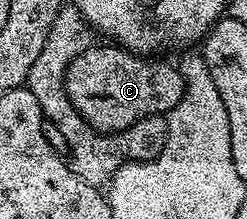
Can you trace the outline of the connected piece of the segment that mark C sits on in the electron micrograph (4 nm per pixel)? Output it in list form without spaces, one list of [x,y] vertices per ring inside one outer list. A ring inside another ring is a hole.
[[[92,43],[85,51],[81,51],[81,55],[77,55],[73,63],[69,63],[65,75],[65,87],[73,107],[77,107],[79,114],[94,129],[101,133],[116,133],[146,117],[169,114],[175,110],[177,103],[181,103],[187,82],[183,80],[182,72],[176,66],[174,69],[167,61],[148,59],[138,53],[131,53],[128,49],[122,49],[114,43],[102,44]]]

